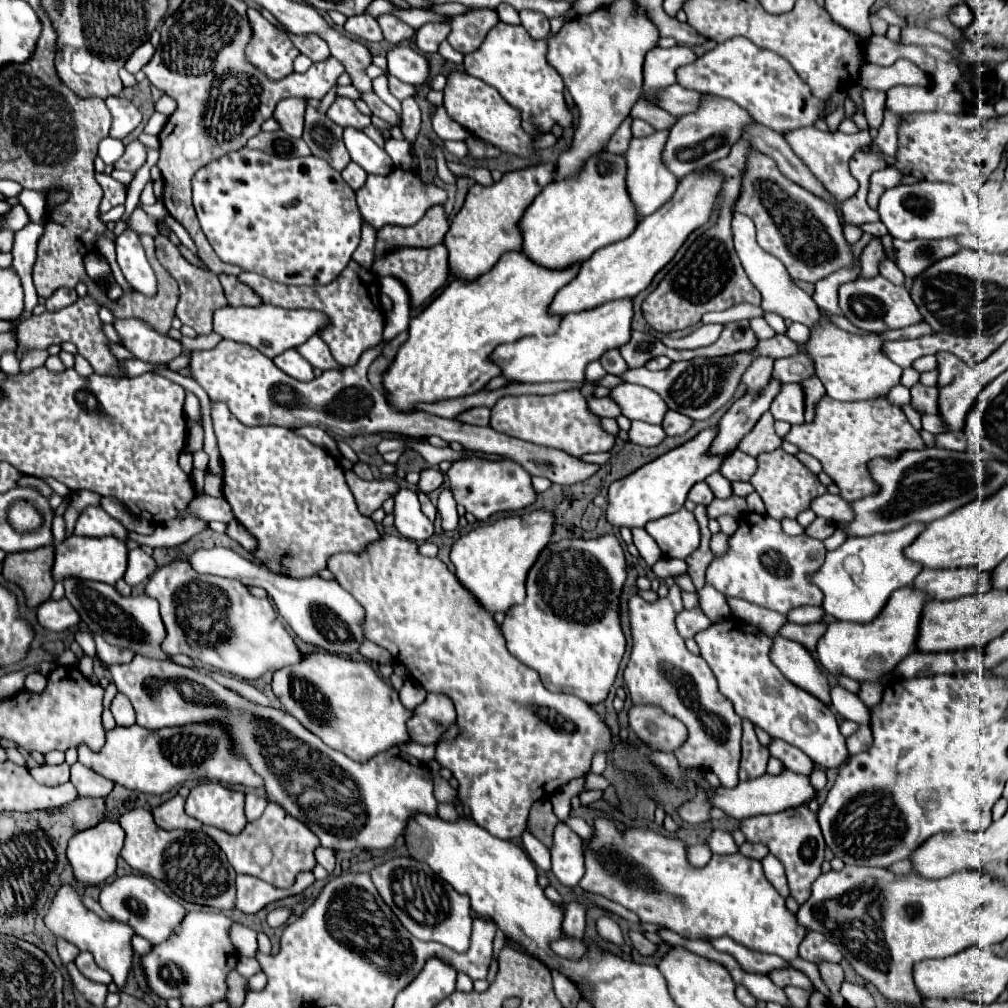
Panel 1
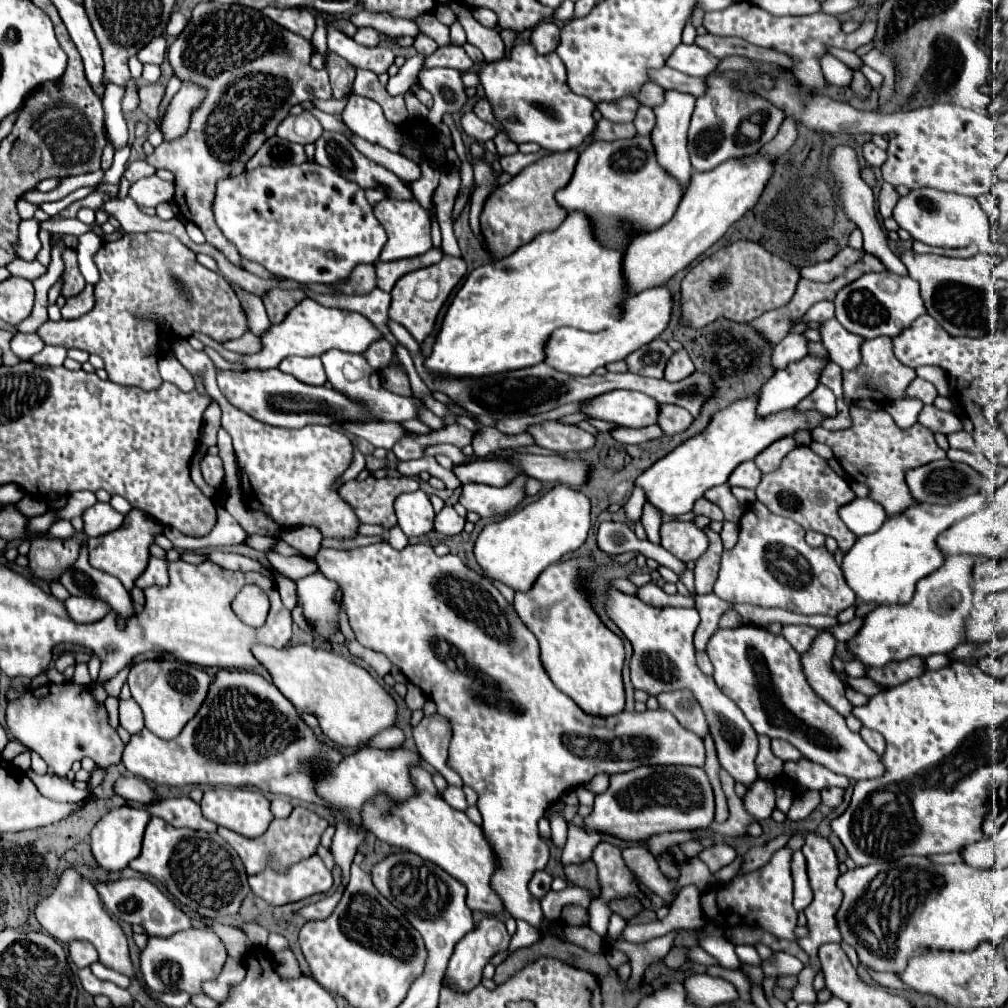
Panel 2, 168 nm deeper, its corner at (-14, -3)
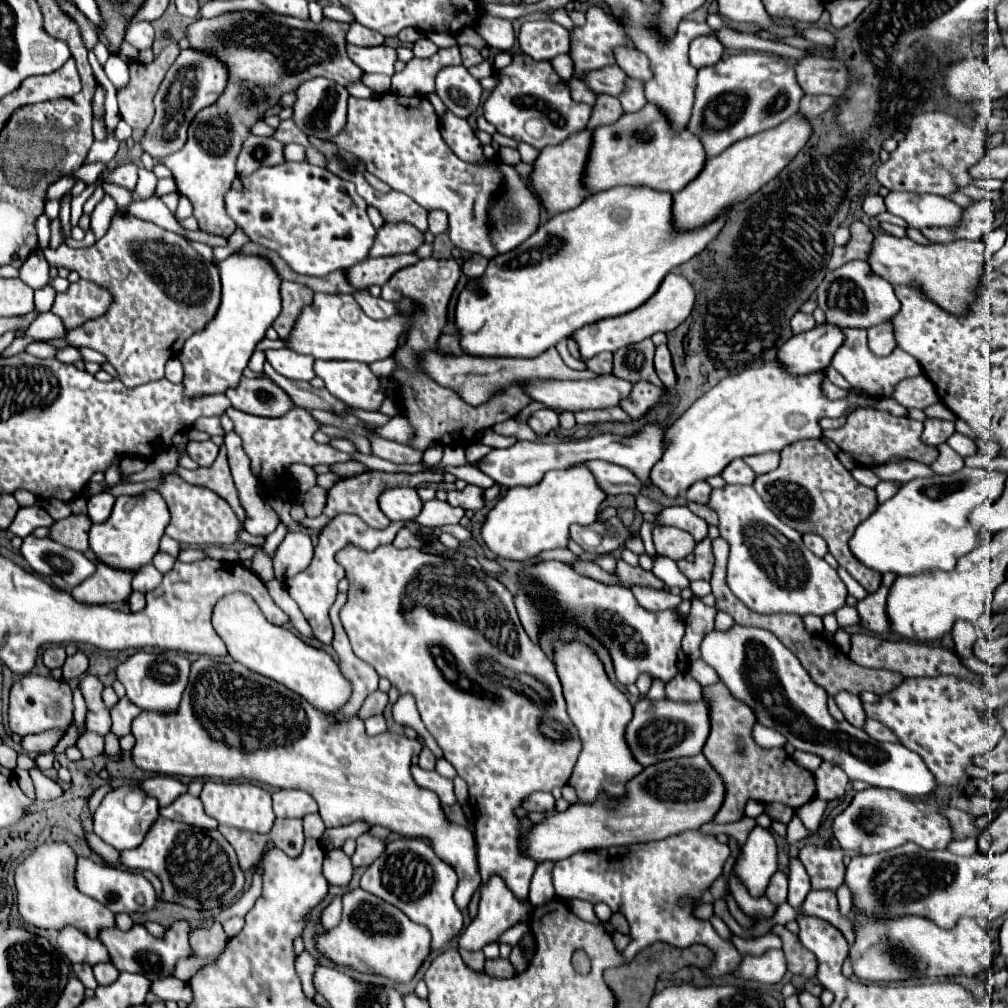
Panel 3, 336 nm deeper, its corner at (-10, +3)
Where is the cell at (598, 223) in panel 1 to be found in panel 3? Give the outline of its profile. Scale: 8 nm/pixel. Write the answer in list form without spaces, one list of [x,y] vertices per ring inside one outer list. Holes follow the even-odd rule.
[[[647,102],[639,112],[623,114],[619,122],[599,126],[593,132],[585,186],[591,192],[599,192],[623,184],[643,184],[675,194],[699,176],[705,160],[707,154],[701,140],[689,128],[675,130],[663,110]]]

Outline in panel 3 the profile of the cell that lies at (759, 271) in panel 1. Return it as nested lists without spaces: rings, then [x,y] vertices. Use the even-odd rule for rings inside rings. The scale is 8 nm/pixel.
[[[843,328],[843,332],[847,334],[847,342],[837,350],[837,354],[831,360],[831,366],[845,376],[845,380],[851,384],[851,388],[861,390],[873,398],[891,398],[895,386],[901,380],[921,374],[919,362],[915,362],[915,358],[909,356],[905,350],[895,348],[889,356],[881,358],[881,356],[875,356],[867,348],[867,330],[845,330]]]

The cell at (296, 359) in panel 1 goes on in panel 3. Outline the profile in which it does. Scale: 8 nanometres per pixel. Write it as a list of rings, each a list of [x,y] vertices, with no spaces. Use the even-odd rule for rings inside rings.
[[[267,350],[265,356],[271,362],[271,366],[285,378],[305,380],[305,382],[315,378],[315,372],[313,372],[315,360],[313,358],[307,358],[293,350]]]

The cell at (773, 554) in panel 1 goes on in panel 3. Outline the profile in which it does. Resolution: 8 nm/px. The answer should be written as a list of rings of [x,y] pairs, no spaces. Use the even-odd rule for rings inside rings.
[[[753,486],[713,488],[707,502],[719,516],[719,532],[729,542],[727,584],[731,592],[757,614],[825,616],[845,604],[847,588],[835,568],[805,548],[801,534],[783,524]]]

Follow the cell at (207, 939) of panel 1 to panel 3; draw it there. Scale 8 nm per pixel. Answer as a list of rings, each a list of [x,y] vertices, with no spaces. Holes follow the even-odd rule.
[[[179,920],[171,928],[167,928],[165,938],[151,936],[143,924],[133,924],[127,932],[113,926],[113,928],[101,928],[99,940],[105,944],[109,958],[119,972],[127,970],[127,972],[143,974],[145,978],[151,978],[151,980],[159,980],[159,978],[167,978],[171,974],[177,958],[189,958],[191,956],[189,936],[187,936],[189,930],[191,930],[191,926],[185,920]]]

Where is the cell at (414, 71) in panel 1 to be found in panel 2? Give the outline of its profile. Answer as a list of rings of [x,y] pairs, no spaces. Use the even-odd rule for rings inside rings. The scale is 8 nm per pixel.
[[[423,68],[419,72],[419,84],[433,94],[433,108],[427,120],[437,126],[443,114],[453,114],[467,102],[465,86],[461,82],[461,72],[453,68]]]

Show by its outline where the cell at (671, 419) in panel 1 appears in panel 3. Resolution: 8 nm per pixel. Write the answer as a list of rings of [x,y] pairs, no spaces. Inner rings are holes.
[[[637,382],[631,388],[631,394],[619,402],[619,408],[623,408],[631,418],[641,418],[651,406],[655,406],[655,398],[663,394],[661,388],[657,388],[651,382]]]

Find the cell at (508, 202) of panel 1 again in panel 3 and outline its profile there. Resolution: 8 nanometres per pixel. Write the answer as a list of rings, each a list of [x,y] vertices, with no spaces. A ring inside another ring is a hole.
[[[583,128],[577,134],[571,134],[563,144],[543,148],[539,158],[535,160],[531,180],[533,180],[535,190],[543,198],[543,204],[549,210],[549,216],[555,216],[563,210],[571,210],[579,206],[579,202],[591,196],[591,192],[583,186],[585,166],[587,166],[589,152],[591,152],[591,140],[593,140],[593,132],[589,128]]]

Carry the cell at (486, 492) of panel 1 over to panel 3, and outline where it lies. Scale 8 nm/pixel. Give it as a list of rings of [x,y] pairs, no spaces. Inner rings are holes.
[[[467,486],[465,490],[451,490],[447,492],[447,502],[451,506],[459,506],[463,510],[479,510],[483,508],[483,490],[477,486]]]

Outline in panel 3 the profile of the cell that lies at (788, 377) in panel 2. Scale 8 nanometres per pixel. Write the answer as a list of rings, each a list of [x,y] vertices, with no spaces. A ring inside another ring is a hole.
[[[821,324],[789,338],[779,348],[777,358],[787,366],[787,370],[791,370],[791,374],[811,374],[827,368],[843,342],[845,334],[839,326]]]

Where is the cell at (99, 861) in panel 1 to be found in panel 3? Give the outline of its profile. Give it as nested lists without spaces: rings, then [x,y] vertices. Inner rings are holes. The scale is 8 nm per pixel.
[[[119,786],[111,792],[105,794],[103,802],[99,804],[99,808],[95,810],[95,834],[105,840],[107,844],[111,844],[113,848],[117,848],[119,852],[121,850],[131,850],[131,848],[137,848],[143,840],[145,840],[145,834],[149,832],[149,828],[155,824],[155,820],[159,818],[159,804],[155,798],[147,796],[141,810],[139,812],[129,812],[125,806],[123,806],[123,798],[127,794],[127,786]]]

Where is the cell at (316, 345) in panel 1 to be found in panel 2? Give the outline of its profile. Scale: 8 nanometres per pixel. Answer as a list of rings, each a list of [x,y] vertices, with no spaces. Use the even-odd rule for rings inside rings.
[[[331,350],[325,352],[321,356],[321,362],[325,366],[327,372],[327,380],[333,384],[333,388],[341,390],[343,394],[347,394],[353,400],[359,400],[363,404],[367,404],[367,408],[371,408],[371,412],[375,416],[379,416],[379,420],[387,420],[387,422],[405,422],[405,420],[417,420],[419,412],[425,408],[425,404],[413,396],[397,396],[393,392],[389,392],[387,388],[383,388],[381,384],[381,376],[377,370],[369,368],[367,360],[363,360],[363,356],[359,354],[351,354],[351,352],[339,352],[339,350]]]

